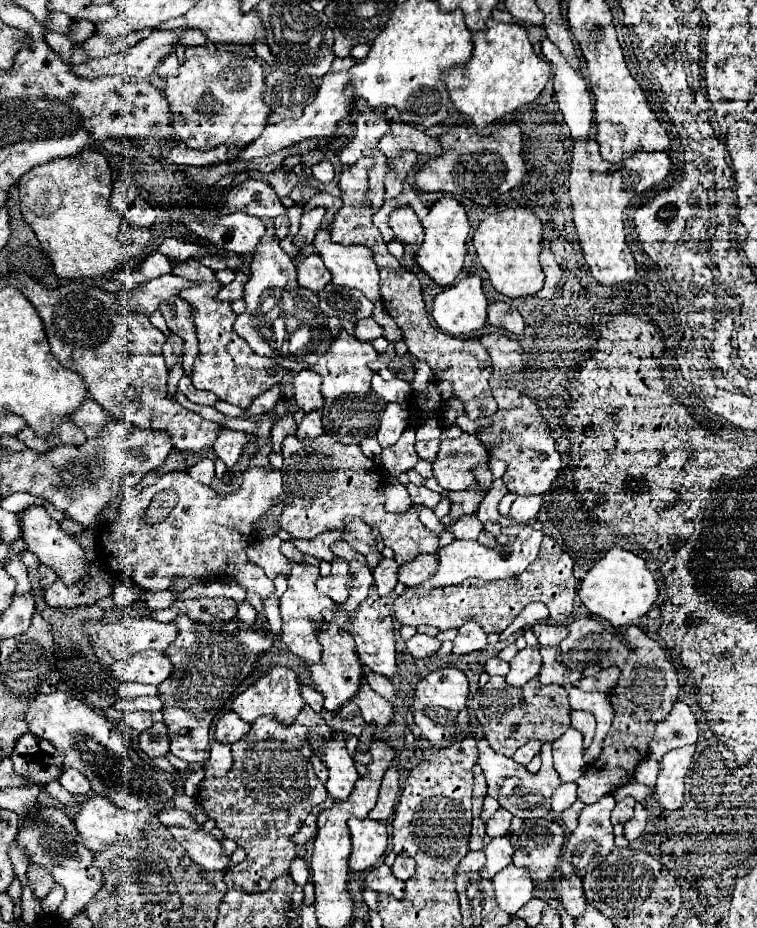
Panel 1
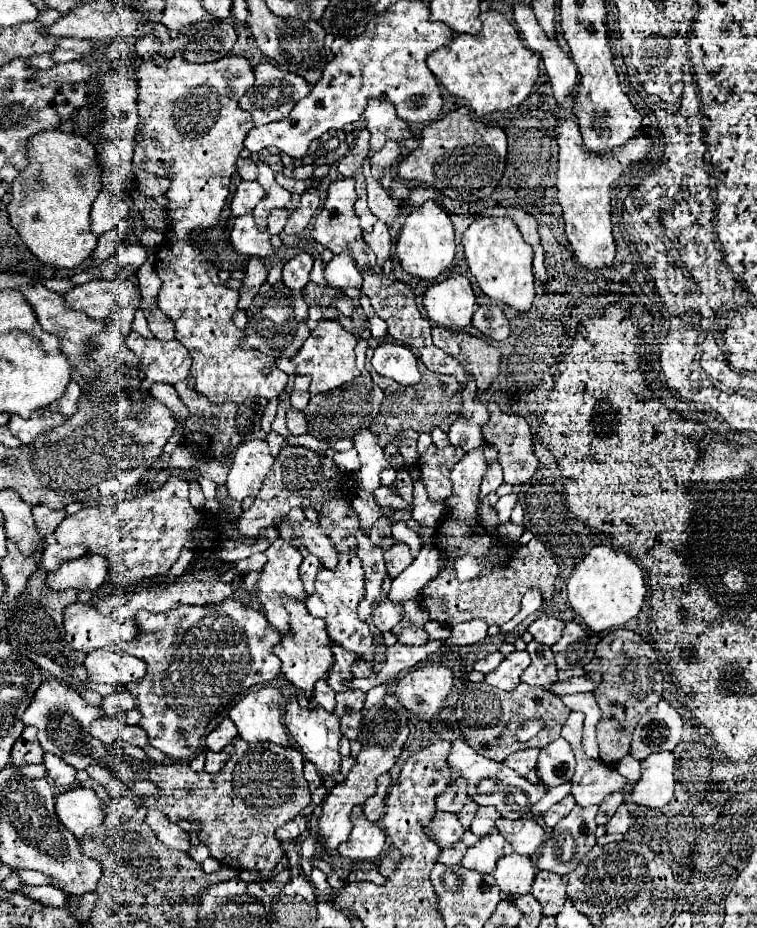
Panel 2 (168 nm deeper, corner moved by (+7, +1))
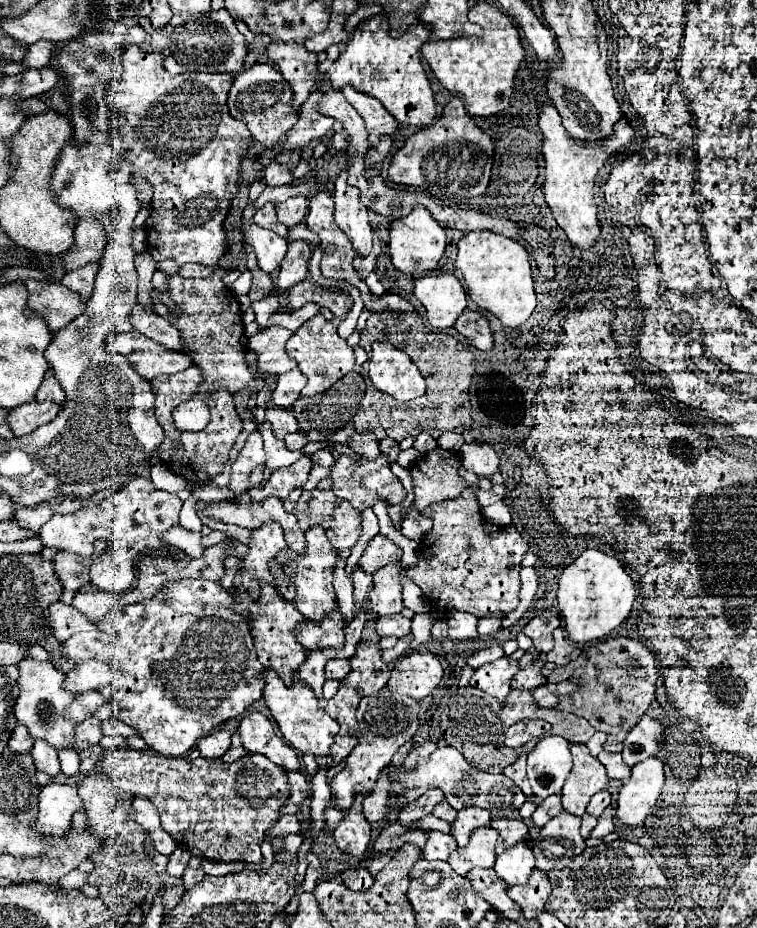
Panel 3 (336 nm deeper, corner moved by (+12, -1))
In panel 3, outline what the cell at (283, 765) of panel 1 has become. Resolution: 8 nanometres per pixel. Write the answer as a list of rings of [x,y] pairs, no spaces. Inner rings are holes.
[[[108,749],[102,757],[102,771],[126,793],[134,797],[150,799],[162,821],[162,829],[168,831],[178,845],[198,847],[202,855],[210,861],[242,861],[242,863],[256,863],[260,865],[262,851],[260,845],[264,843],[264,831],[270,829],[280,819],[280,809],[286,805],[290,795],[288,773],[282,773],[278,765],[274,765],[268,757],[258,753],[246,753],[234,763],[224,763],[222,759],[208,761],[198,757],[194,761],[188,759],[170,759],[160,757],[144,751],[134,749]]]

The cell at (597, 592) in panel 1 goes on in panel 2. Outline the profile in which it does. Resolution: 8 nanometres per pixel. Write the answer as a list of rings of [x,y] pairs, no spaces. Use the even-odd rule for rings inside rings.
[[[597,545],[591,547],[587,557],[573,569],[567,579],[567,599],[575,613],[581,615],[583,623],[593,631],[601,633],[611,627],[623,627],[633,619],[645,597],[643,571],[633,563],[633,559],[621,551]]]

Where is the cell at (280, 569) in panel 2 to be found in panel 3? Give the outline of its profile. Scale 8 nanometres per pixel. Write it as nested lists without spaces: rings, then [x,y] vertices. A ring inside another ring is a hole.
[[[278,523],[264,525],[252,531],[250,539],[250,553],[242,559],[242,585],[246,587],[248,595],[258,601],[262,587],[260,583],[274,583],[274,575],[270,573],[270,563],[286,549],[284,533]]]

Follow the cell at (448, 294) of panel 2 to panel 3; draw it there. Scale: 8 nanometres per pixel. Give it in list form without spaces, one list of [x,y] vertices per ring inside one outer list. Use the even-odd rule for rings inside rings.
[[[424,275],[416,279],[414,297],[424,305],[434,329],[452,327],[466,309],[466,291],[454,275]]]

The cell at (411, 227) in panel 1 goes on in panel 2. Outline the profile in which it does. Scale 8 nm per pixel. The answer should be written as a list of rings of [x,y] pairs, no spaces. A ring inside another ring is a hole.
[[[373,151],[365,157],[363,161],[363,175],[367,179],[367,201],[369,201],[369,209],[373,211],[375,217],[379,217],[385,223],[391,223],[393,219],[399,217],[399,205],[387,195],[387,191],[381,187],[381,183],[377,179],[371,177],[369,173],[369,159],[371,159]]]

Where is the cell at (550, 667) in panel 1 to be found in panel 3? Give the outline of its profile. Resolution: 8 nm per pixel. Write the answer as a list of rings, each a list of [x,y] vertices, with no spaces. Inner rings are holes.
[[[534,647],[528,649],[524,657],[520,659],[520,671],[510,685],[516,689],[526,689],[526,691],[532,691],[538,685],[544,685],[546,683],[546,677],[542,675],[544,665],[546,665],[546,653],[540,653]]]

